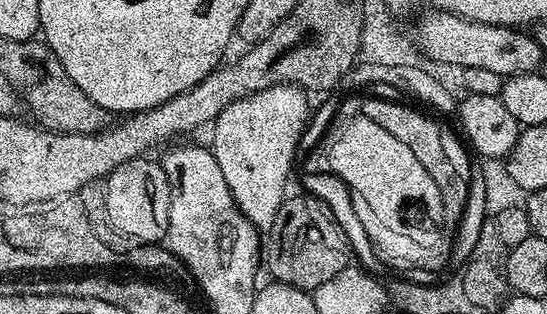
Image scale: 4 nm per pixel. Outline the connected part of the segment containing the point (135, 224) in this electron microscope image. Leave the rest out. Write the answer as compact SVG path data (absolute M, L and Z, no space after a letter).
M139 157L120 165L105 180L110 224L127 239L142 245L154 245L165 240L170 186L161 162L154 160L153 163L150 157Z

